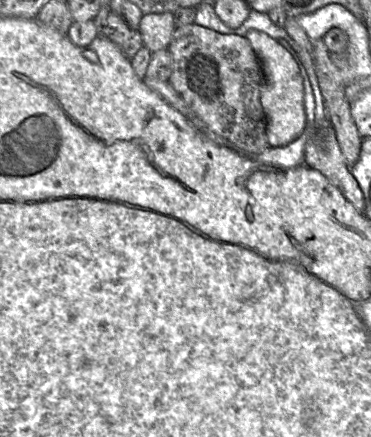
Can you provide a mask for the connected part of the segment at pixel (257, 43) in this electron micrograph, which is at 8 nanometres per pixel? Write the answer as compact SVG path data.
M257 30L248 31L245 38L256 53L264 73L260 98L266 115L268 143L271 147L285 146L300 137L306 129L303 77L295 59L276 39Z

